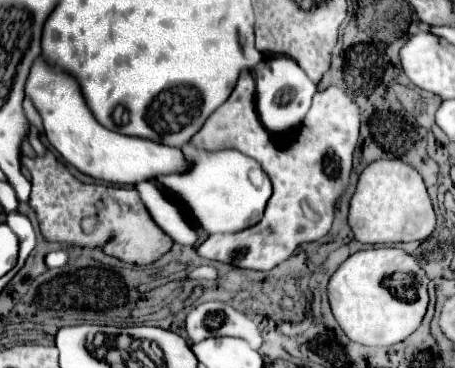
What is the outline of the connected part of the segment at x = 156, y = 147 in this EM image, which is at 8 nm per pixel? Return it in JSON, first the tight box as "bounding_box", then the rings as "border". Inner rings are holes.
{"bounding_box":[24,55,186,185],"border":[[[40,55],[30,69],[30,75],[26,79],[24,95],[32,99],[34,107],[42,115],[46,139],[50,145],[78,171],[102,179],[108,183],[118,185],[136,185],[140,181],[156,179],[164,173],[174,171],[186,171],[186,159],[180,149],[166,147],[154,141],[146,141],[140,137],[128,137],[120,135],[116,131],[110,131],[102,127],[96,117],[92,115],[90,107],[84,101],[84,95],[80,91],[80,83],[70,75],[46,61],[44,55]]]}

